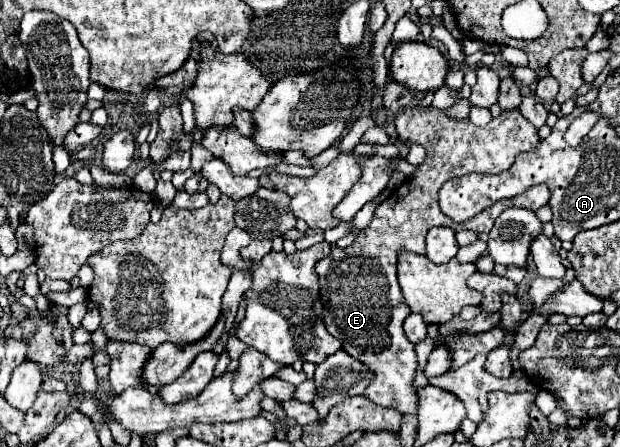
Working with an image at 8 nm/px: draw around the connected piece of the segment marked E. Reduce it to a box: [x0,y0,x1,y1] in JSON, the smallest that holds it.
[315,106,549,414]

